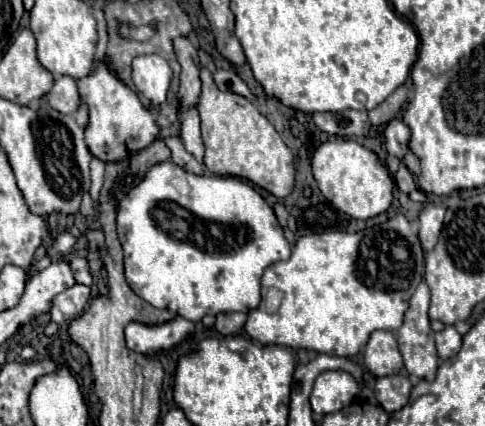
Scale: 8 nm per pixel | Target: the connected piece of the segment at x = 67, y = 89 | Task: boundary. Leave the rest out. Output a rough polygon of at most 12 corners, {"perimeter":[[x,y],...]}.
{"perimeter":[[56,78],[48,104],[62,114],[76,114],[76,80]]}

